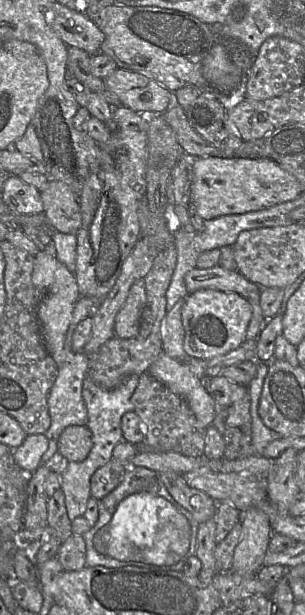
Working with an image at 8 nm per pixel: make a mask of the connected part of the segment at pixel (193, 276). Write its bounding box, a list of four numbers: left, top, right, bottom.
[184,265,261,299]

